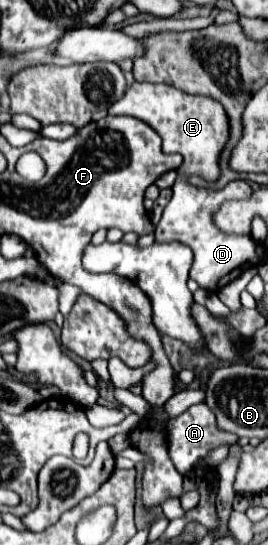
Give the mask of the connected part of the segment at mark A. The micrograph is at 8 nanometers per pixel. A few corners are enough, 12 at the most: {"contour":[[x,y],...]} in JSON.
{"contour":[[205,402],[167,422],[169,456],[183,476],[209,450],[233,444]]}

